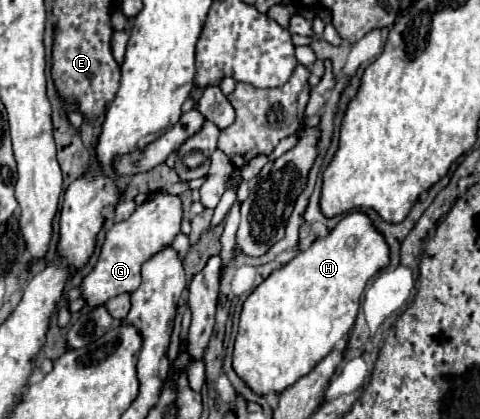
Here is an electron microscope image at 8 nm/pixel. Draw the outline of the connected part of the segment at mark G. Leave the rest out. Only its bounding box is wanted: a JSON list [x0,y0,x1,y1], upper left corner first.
[81,194,181,308]

